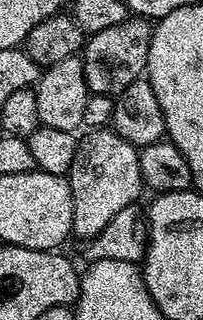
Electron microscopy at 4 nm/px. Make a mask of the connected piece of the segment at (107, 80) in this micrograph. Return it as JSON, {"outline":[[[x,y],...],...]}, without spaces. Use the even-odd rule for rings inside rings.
{"outline":[[[127,17],[120,25],[112,25],[112,29],[100,29],[100,33],[90,35],[80,52],[84,81],[90,94],[117,97],[124,89],[128,89],[128,85],[132,85],[132,81],[143,78],[151,34],[151,20],[145,17]]]}

